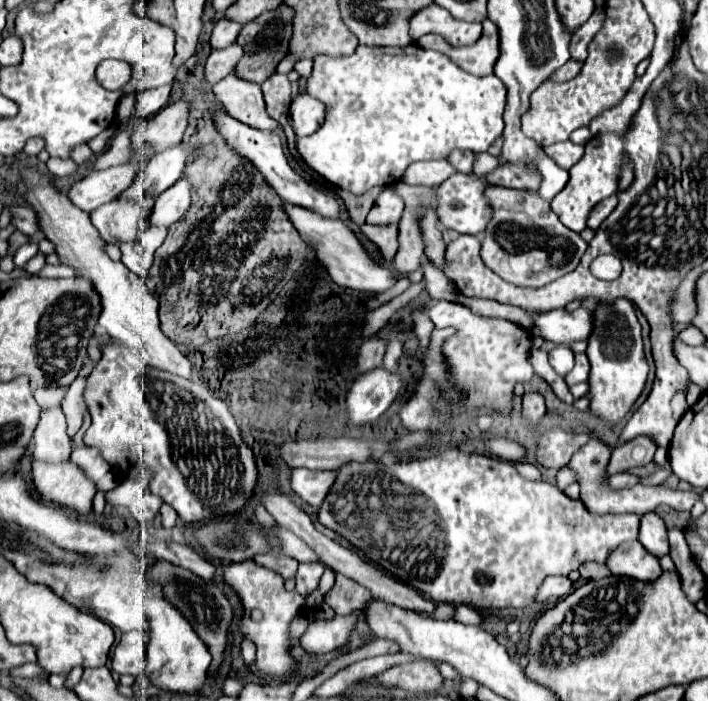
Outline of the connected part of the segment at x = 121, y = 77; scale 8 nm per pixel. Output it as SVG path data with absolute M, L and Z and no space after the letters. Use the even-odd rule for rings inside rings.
M103 60L97 68L97 80L107 90L123 90L131 80L131 68L123 60Z

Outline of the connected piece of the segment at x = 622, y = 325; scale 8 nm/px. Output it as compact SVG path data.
M619 298L613 304L595 304L593 330L587 344L587 358L591 362L589 410L601 418L619 422L621 416L625 416L631 410L633 402L639 398L649 372L649 364L643 354L641 324L635 316L633 304L625 298Z

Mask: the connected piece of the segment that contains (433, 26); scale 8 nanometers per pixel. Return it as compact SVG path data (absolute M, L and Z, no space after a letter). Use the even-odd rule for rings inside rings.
M433 4L433 8L425 8L411 20L411 36L419 40L421 36L435 32L443 36L453 46L467 46L479 40L481 24L477 22L461 22L449 16L447 10Z

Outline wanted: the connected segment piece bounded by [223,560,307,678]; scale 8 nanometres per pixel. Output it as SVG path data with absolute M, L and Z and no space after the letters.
M231 562L223 568L223 584L235 590L235 594L241 600L243 614L239 618L239 632L243 638L255 642L257 646L257 660L255 666L261 672L273 674L273 676L297 676L297 658L291 654L293 648L293 636L289 632L293 618L307 608L305 596L299 592L289 592L285 588L285 578L277 572L263 568L249 562Z

